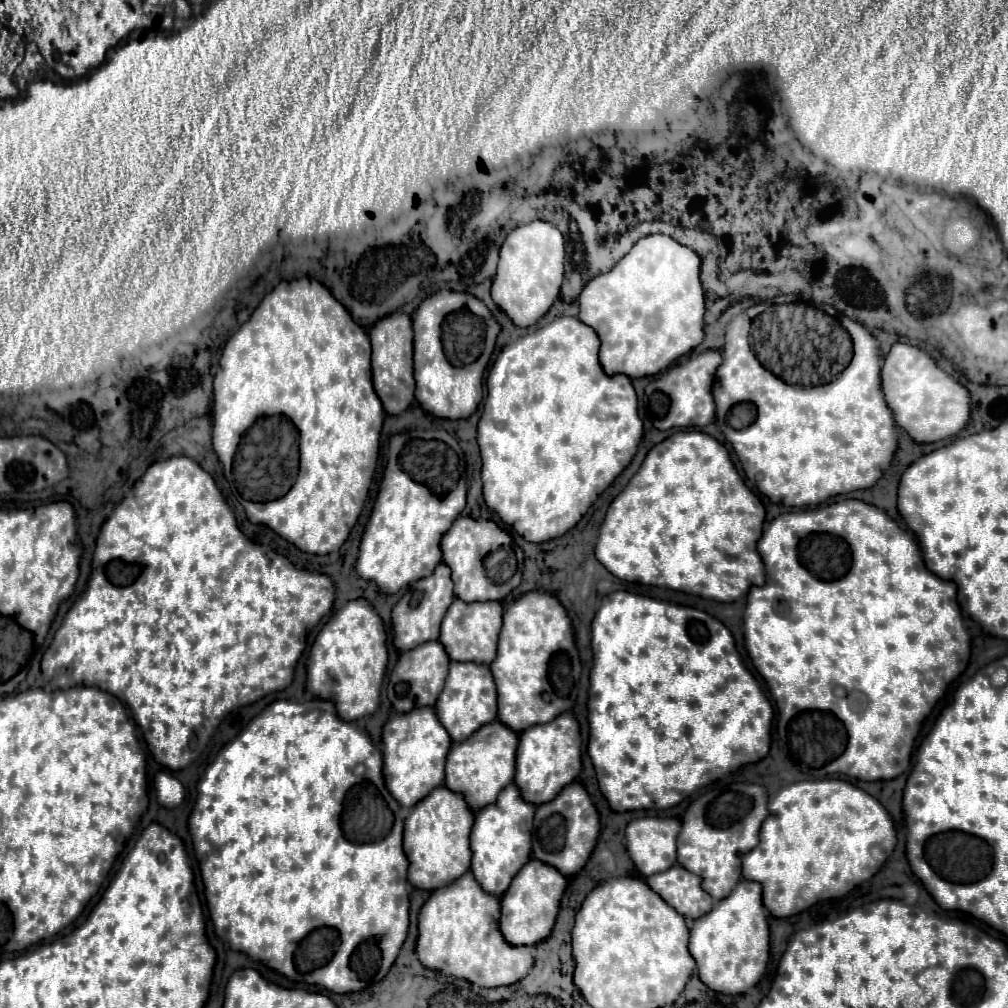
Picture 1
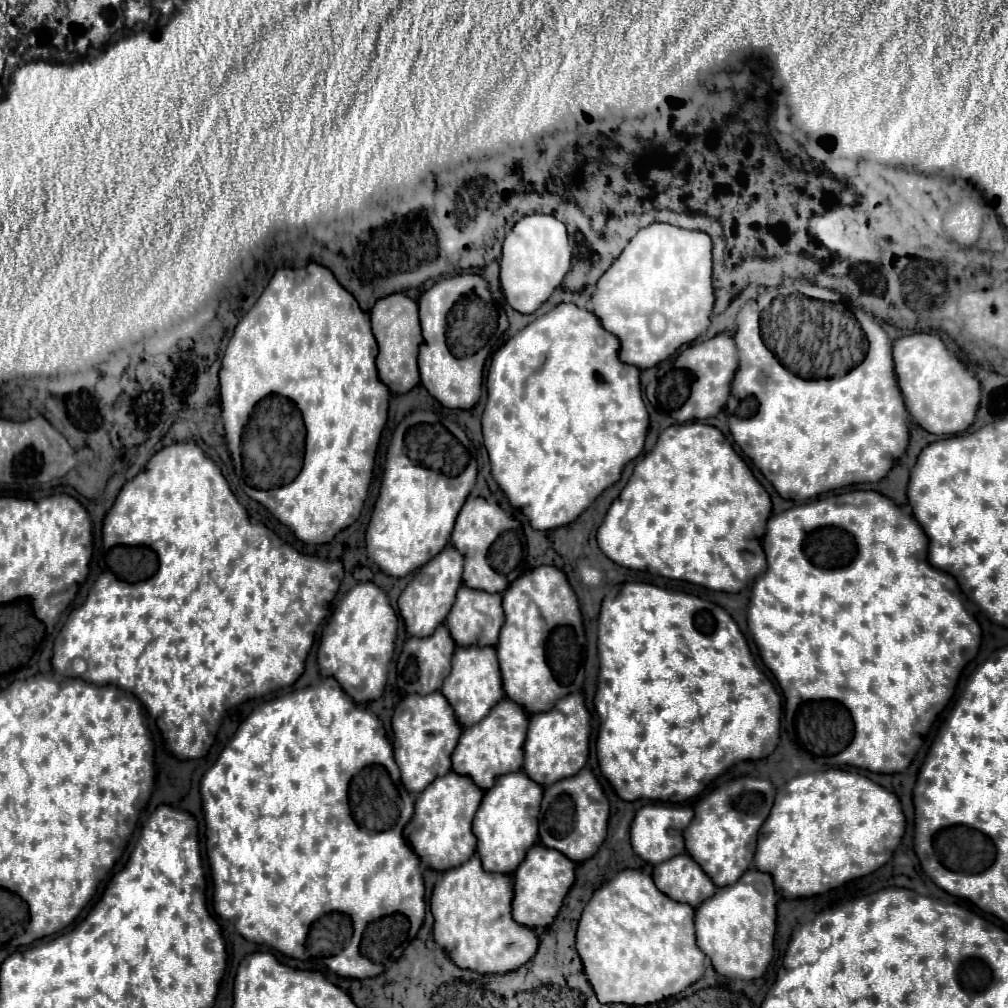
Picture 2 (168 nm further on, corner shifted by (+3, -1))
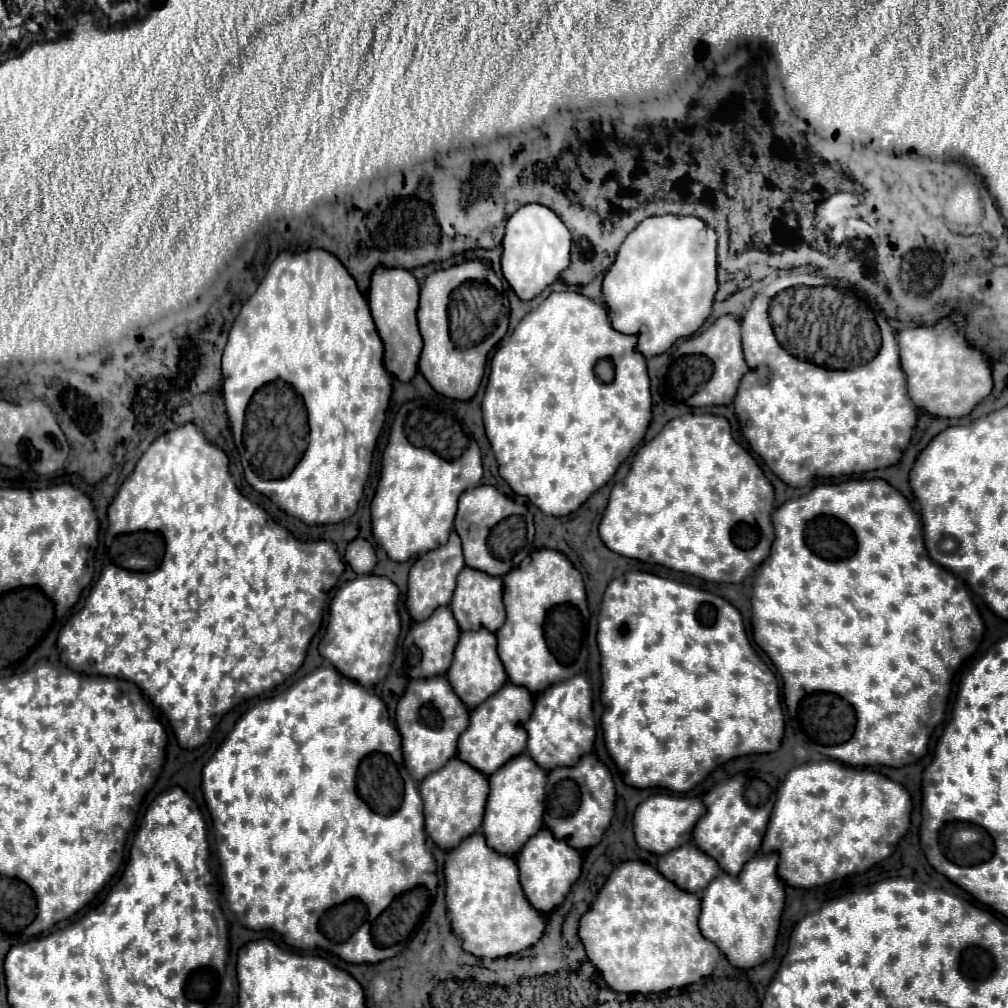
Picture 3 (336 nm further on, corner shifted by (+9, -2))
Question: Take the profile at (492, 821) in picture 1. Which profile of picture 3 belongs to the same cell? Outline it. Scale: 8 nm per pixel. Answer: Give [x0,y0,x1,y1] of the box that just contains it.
[482,753,548,855]

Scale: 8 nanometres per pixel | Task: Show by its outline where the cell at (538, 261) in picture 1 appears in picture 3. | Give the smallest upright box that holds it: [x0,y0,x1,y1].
[502,203,572,301]

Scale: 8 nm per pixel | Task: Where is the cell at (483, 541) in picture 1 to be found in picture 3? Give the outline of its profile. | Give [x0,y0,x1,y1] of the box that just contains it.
[456,485,532,577]

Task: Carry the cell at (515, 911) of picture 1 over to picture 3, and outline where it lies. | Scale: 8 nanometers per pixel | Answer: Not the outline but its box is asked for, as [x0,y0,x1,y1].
[516,827,582,913]

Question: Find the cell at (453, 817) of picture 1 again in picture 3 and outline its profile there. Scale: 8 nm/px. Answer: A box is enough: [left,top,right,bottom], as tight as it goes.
[420,757,490,849]

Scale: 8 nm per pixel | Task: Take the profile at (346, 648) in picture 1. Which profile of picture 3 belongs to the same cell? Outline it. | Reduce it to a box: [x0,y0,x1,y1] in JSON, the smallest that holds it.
[320,575,400,687]

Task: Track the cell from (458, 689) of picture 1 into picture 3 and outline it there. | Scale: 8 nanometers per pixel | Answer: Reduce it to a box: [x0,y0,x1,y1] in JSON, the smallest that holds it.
[446,629,508,709]

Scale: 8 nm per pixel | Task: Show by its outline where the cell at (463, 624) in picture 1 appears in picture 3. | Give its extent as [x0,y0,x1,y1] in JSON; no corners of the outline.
[450,567,506,631]

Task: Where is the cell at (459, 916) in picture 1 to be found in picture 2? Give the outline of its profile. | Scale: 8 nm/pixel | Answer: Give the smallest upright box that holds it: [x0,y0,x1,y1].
[430,856,538,974]

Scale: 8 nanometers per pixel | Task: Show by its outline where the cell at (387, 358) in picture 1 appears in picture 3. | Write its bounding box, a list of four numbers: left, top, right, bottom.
[368,265,422,381]

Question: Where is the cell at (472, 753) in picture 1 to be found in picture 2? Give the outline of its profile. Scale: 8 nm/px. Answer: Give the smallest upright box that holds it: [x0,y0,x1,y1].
[450,698,526,790]

